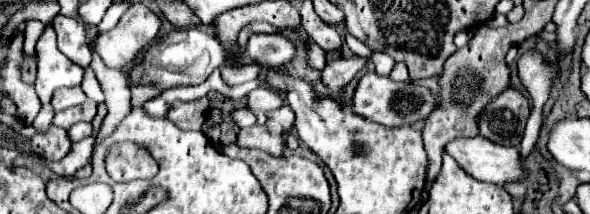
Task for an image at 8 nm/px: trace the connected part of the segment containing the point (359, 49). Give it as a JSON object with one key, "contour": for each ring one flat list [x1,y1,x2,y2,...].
{"contour":[[347,35,345,41,347,41,347,47,349,47,355,55,361,55,361,57,365,57,365,59,371,59,373,51,371,51,367,45,363,45,361,41,357,41,353,35]]}

